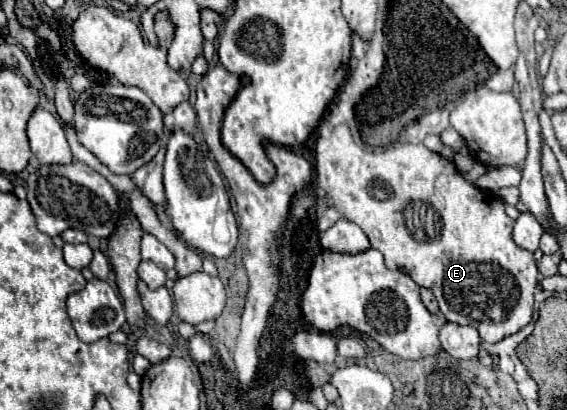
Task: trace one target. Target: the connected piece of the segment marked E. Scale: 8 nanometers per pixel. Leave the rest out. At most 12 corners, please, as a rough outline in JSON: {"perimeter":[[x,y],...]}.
{"perimeter":[[425,144],[315,146],[317,184],[441,314],[499,342],[539,270]]}

